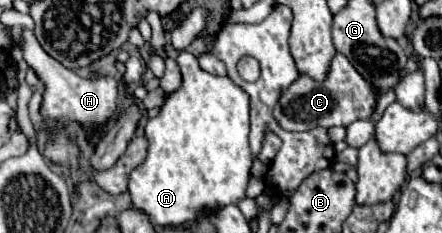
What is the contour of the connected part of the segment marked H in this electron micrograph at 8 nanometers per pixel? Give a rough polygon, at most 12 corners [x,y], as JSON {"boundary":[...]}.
{"boundary":[[23,33],[45,119],[103,125],[117,105],[113,77],[83,79]]}

